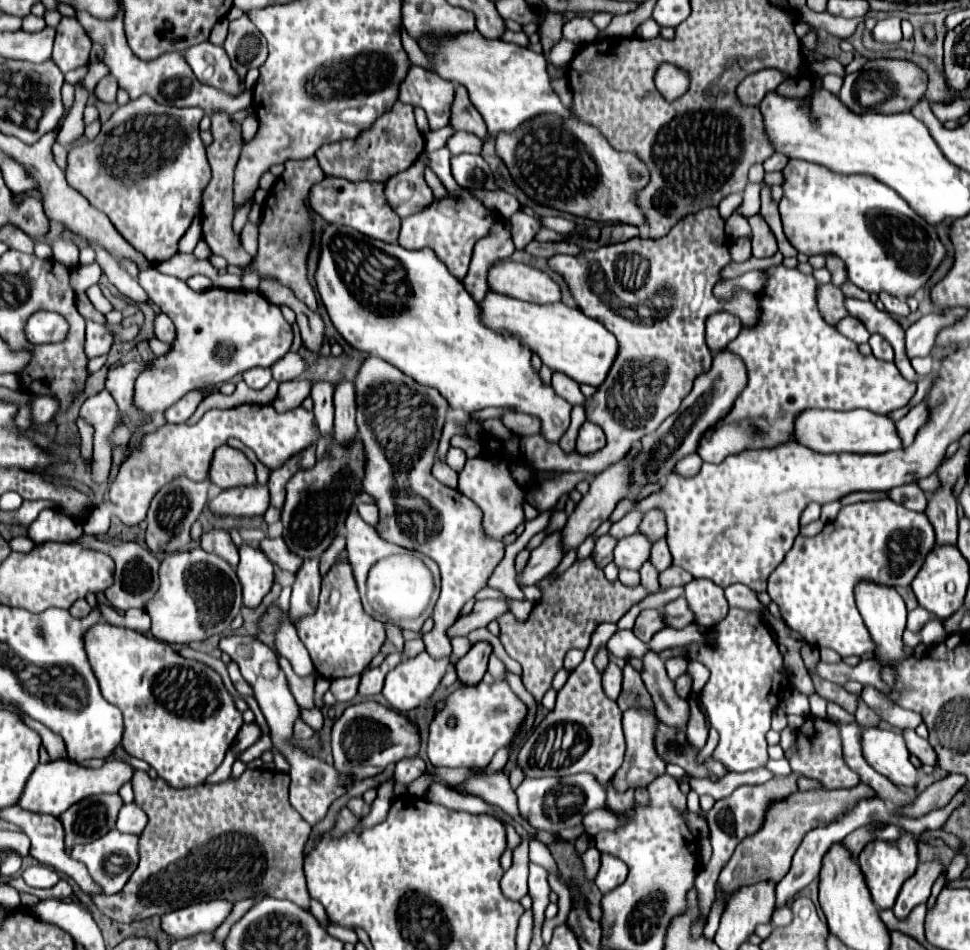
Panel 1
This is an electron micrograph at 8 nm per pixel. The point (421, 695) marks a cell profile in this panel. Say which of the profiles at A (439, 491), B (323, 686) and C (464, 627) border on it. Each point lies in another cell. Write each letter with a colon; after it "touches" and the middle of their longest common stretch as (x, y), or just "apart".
A: touches (435, 658)
B: apart
C: apart

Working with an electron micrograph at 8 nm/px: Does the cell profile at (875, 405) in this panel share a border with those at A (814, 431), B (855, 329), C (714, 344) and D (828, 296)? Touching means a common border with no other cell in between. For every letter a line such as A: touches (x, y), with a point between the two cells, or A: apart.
A: touches (832, 409)
B: touches (845, 336)
C: touches (733, 339)
D: touches (819, 309)

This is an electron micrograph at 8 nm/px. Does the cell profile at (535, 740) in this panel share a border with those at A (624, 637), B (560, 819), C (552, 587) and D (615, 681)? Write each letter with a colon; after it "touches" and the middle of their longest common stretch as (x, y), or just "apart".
A: touches (611, 637)
B: touches (570, 775)
C: touches (595, 630)
D: touches (604, 691)

